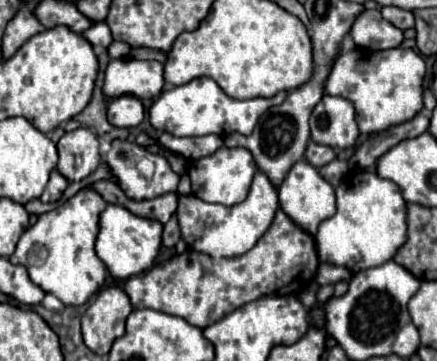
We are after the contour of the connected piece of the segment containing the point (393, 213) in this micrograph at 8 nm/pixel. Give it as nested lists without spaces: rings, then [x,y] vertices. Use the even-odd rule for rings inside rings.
[[[373,171],[351,173],[337,189],[337,213],[319,225],[315,235],[321,263],[347,267],[353,275],[391,261],[407,241],[407,201],[399,187]]]

